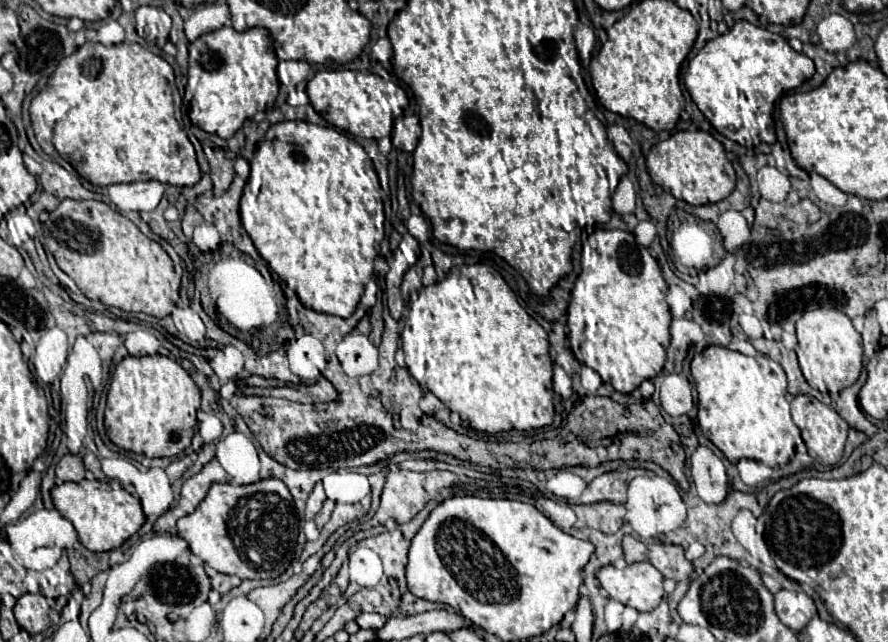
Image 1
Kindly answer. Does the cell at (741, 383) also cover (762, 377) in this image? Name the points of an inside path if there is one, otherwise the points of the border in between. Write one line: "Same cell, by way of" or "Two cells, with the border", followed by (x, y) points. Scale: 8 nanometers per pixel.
Same cell, by way of (753, 384)

